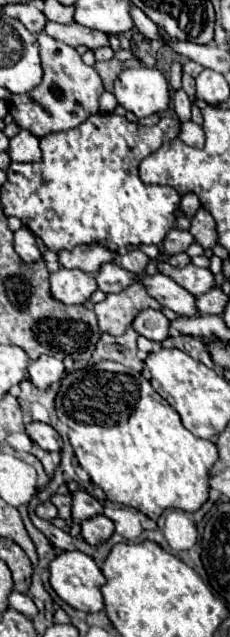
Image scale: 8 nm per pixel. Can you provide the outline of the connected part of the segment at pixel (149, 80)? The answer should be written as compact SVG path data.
M150 67L124 69L114 81L114 95L118 103L138 119L162 113L170 103L168 81L158 69Z

